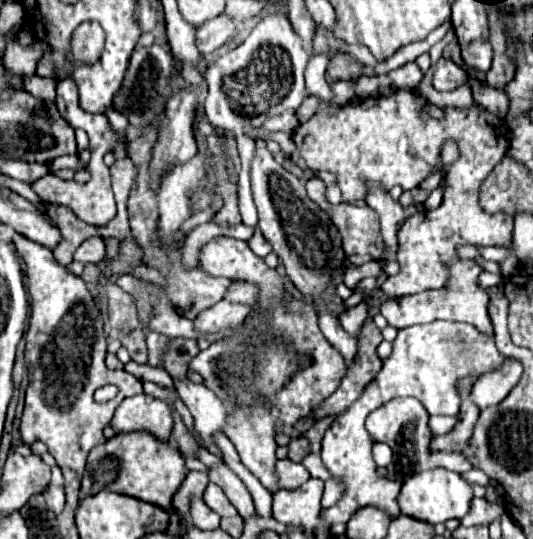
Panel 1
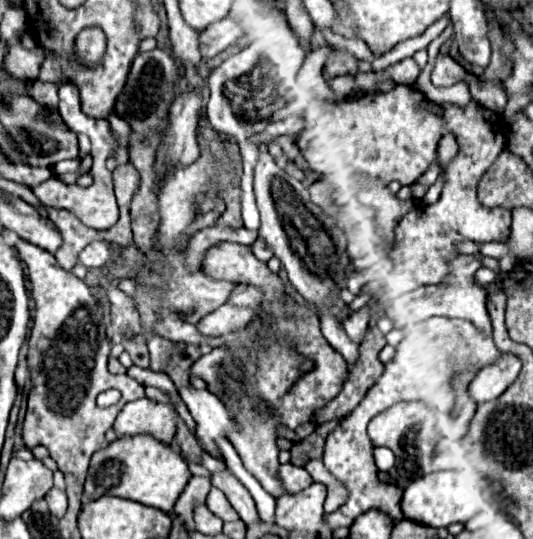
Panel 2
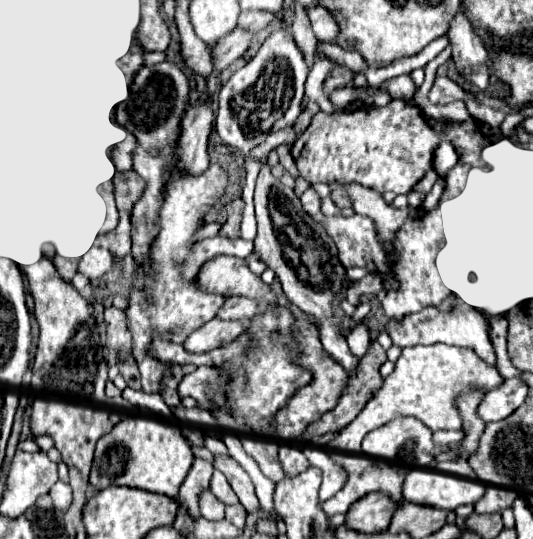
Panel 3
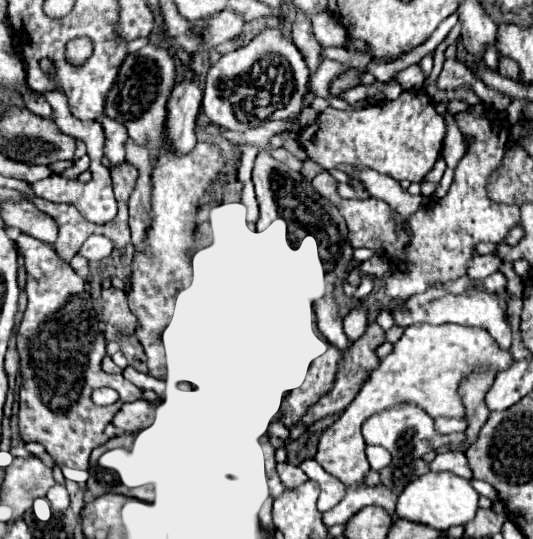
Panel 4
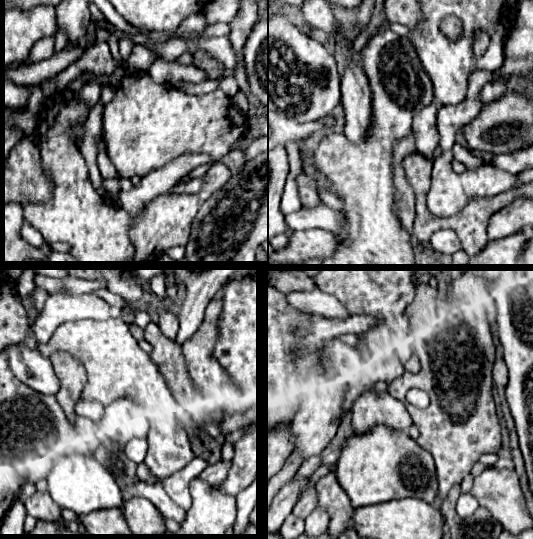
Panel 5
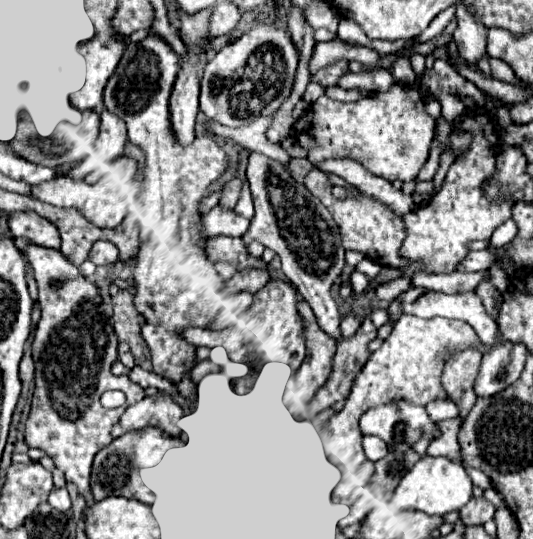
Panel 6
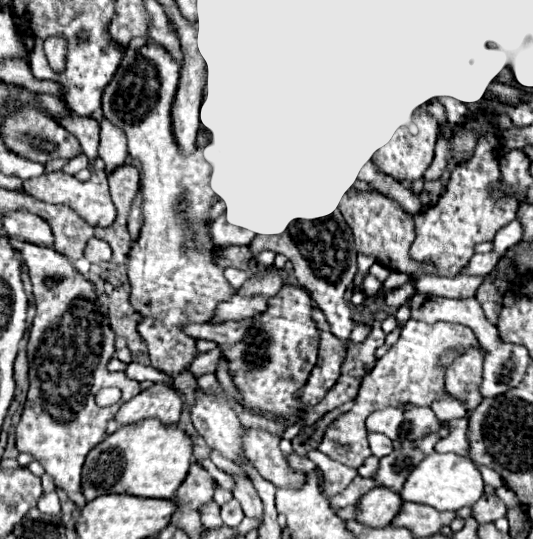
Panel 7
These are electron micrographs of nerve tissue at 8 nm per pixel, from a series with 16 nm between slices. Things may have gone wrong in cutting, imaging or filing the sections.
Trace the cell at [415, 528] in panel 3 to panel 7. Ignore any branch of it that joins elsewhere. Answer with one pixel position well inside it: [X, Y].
[422, 521]

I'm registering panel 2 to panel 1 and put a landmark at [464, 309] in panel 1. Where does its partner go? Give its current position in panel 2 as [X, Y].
[462, 305]

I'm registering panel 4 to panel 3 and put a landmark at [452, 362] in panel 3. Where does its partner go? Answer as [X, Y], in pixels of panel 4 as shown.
[463, 344]

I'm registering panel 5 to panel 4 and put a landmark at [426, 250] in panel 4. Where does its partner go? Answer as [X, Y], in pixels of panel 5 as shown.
[118, 249]

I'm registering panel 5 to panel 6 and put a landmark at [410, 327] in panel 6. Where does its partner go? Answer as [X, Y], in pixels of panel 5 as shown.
[113, 329]

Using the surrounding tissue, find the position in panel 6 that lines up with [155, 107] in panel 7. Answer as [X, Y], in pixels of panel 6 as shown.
[155, 97]

